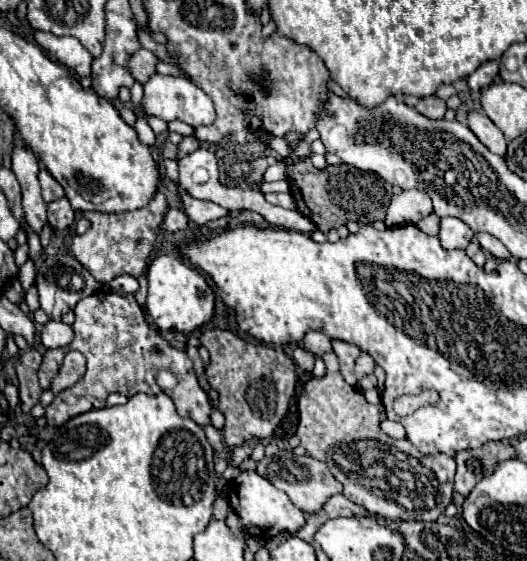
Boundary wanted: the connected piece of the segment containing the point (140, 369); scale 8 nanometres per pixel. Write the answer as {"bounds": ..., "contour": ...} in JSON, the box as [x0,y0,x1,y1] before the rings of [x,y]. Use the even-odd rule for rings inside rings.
{"bounds":[40,292,210,426],"contour":[[[106,292],[92,294],[76,304],[74,314],[76,314],[76,322],[72,324],[74,334],[76,334],[74,340],[64,348],[48,350],[44,354],[40,370],[44,370],[44,374],[56,376],[68,350],[82,352],[88,360],[88,370],[86,370],[84,378],[78,380],[68,390],[70,394],[76,396],[76,404],[72,404],[72,408],[66,404],[66,398],[64,398],[66,392],[60,392],[56,396],[56,400],[50,406],[46,406],[48,426],[62,426],[64,422],[68,422],[70,418],[74,418],[82,412],[88,412],[94,408],[104,408],[104,400],[110,392],[118,392],[124,396],[134,396],[138,392],[154,394],[154,378],[162,368],[170,370],[178,380],[178,384],[172,390],[168,390],[168,396],[176,404],[176,410],[182,416],[190,416],[200,426],[210,422],[210,404],[208,404],[208,398],[202,398],[202,388],[196,380],[192,360],[186,356],[184,350],[174,348],[160,332],[154,332],[146,326],[142,310],[136,304],[134,296],[122,298],[122,296],[106,294]],[[154,348],[158,348],[160,352],[154,352]]]}

